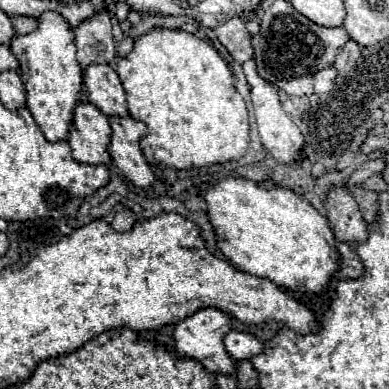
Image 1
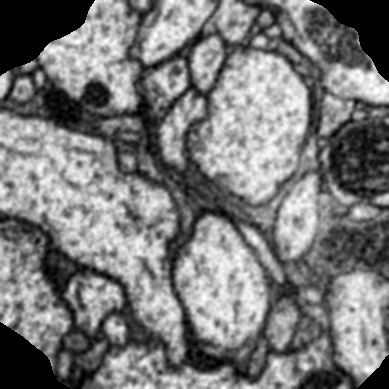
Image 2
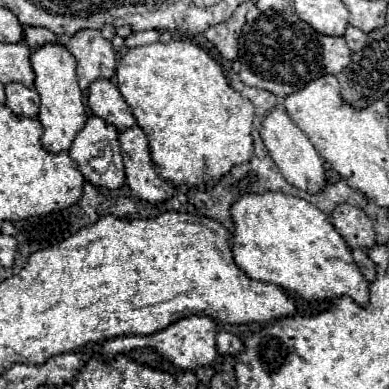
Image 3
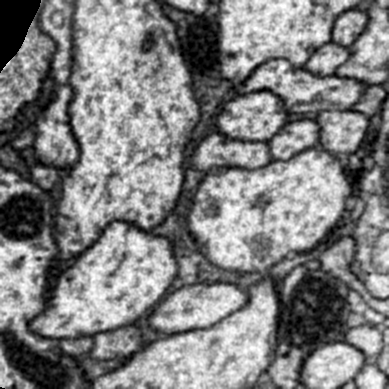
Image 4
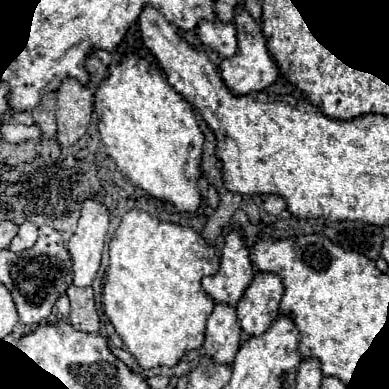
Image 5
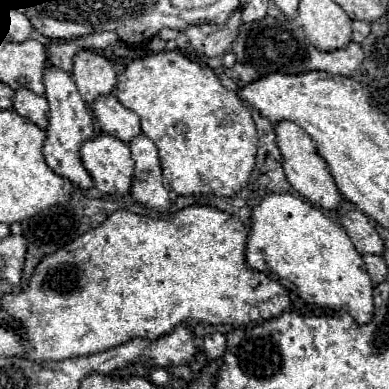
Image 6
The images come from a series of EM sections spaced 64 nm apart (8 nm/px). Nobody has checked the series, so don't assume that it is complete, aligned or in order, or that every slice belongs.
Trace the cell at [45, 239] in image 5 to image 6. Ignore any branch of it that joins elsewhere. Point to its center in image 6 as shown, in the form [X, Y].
[270, 46]

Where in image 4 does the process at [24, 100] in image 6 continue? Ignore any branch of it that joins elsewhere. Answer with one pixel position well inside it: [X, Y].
[323, 62]

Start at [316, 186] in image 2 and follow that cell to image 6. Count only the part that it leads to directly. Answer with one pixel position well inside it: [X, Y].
[308, 173]

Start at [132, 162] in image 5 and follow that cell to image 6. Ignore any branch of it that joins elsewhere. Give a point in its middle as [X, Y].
[288, 239]

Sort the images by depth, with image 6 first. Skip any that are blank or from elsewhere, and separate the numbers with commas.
6, 4, 3, 2, 1, 5

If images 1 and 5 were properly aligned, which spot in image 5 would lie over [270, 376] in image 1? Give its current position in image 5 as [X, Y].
[214, 0]

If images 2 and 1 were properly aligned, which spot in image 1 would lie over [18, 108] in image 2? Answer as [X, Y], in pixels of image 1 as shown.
[10, 262]

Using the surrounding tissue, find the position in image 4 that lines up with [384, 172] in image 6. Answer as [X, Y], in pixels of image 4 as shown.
[165, 383]

